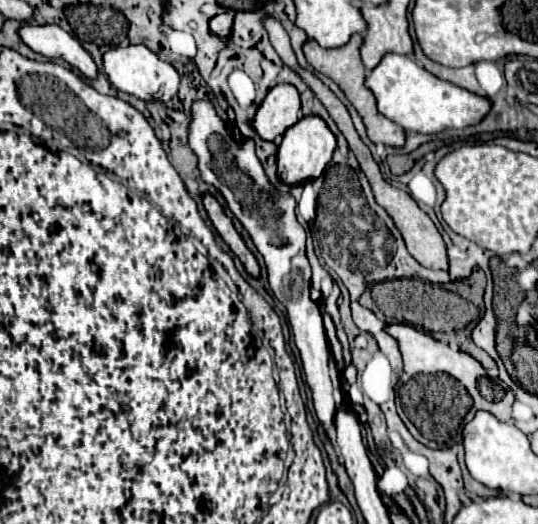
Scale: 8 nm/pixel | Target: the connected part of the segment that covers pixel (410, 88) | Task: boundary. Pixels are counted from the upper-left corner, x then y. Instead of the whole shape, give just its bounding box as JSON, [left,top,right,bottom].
[365,54,493,134]

